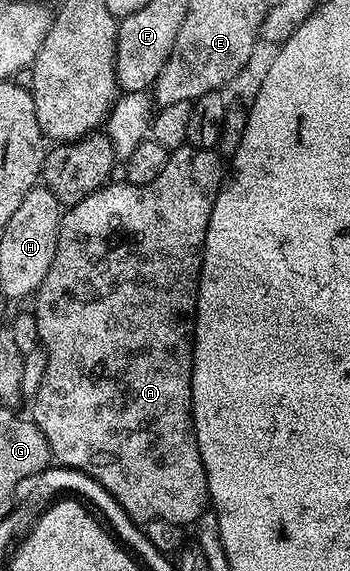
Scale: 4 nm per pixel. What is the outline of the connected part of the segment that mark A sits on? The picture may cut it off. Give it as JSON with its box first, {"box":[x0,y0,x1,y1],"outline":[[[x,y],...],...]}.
{"box":[33,145,225,527],"outline":[[[180,145],[167,154],[165,168],[153,183],[129,185],[108,183],[85,195],[76,205],[62,214],[56,241],[56,253],[49,266],[36,299],[37,331],[39,343],[47,353],[48,365],[43,385],[33,396],[35,426],[43,432],[51,448],[52,458],[60,466],[79,469],[89,474],[105,487],[121,503],[121,507],[140,527],[151,520],[164,520],[184,527],[194,526],[203,510],[208,508],[207,476],[201,463],[201,451],[197,447],[195,420],[191,414],[191,376],[193,375],[193,351],[195,350],[195,312],[199,294],[199,276],[203,262],[205,235],[209,227],[209,215],[213,203],[225,180],[225,161],[215,149],[198,149],[192,145]]]}

